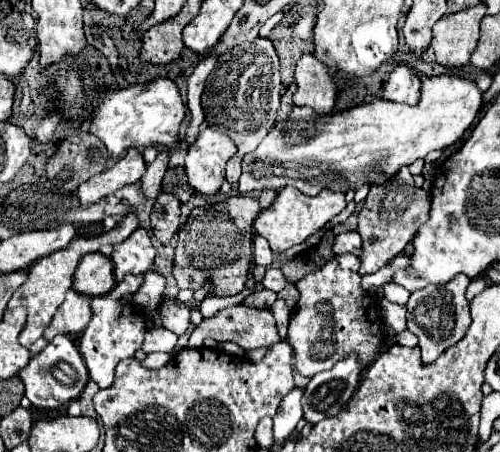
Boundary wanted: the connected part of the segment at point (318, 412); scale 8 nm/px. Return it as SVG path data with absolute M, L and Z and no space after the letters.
M357 355L341 359L333 369L317 373L303 395L303 413L305 419L315 425L321 419L333 417L343 411L357 391L359 381L367 365L361 365Z

